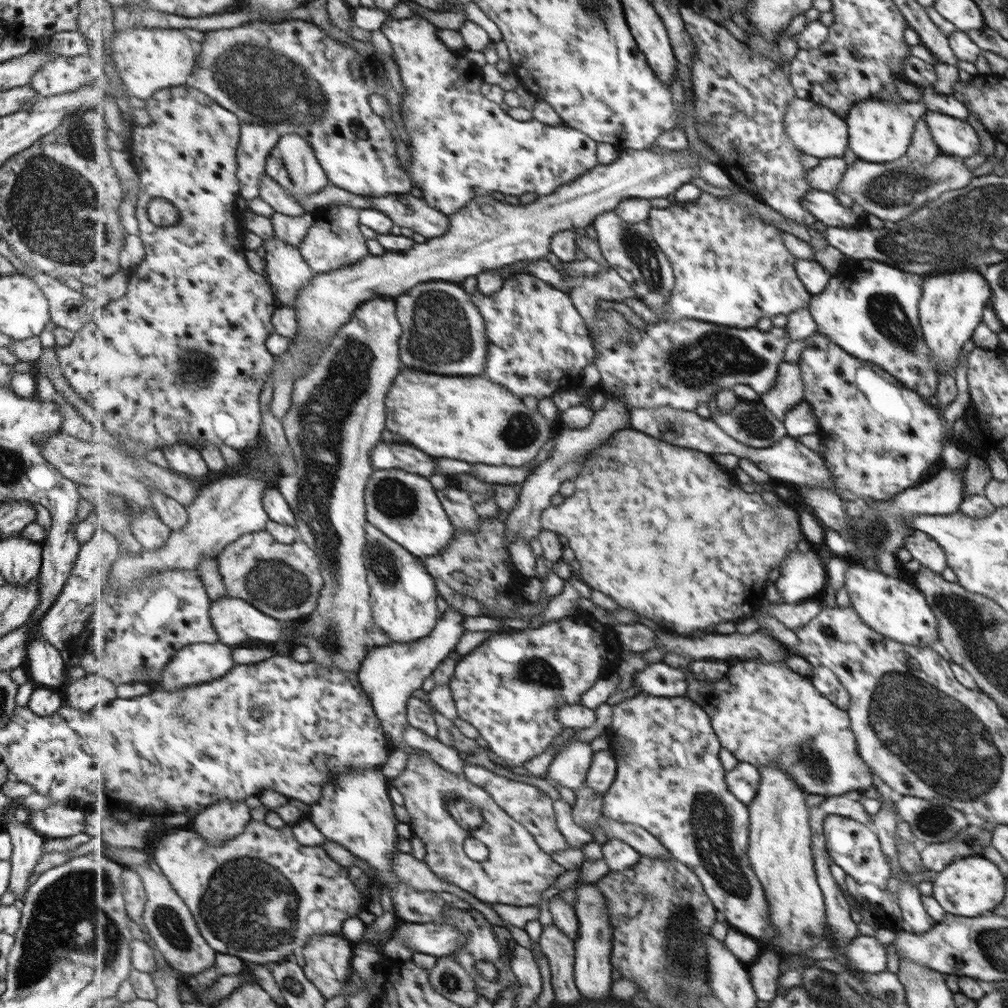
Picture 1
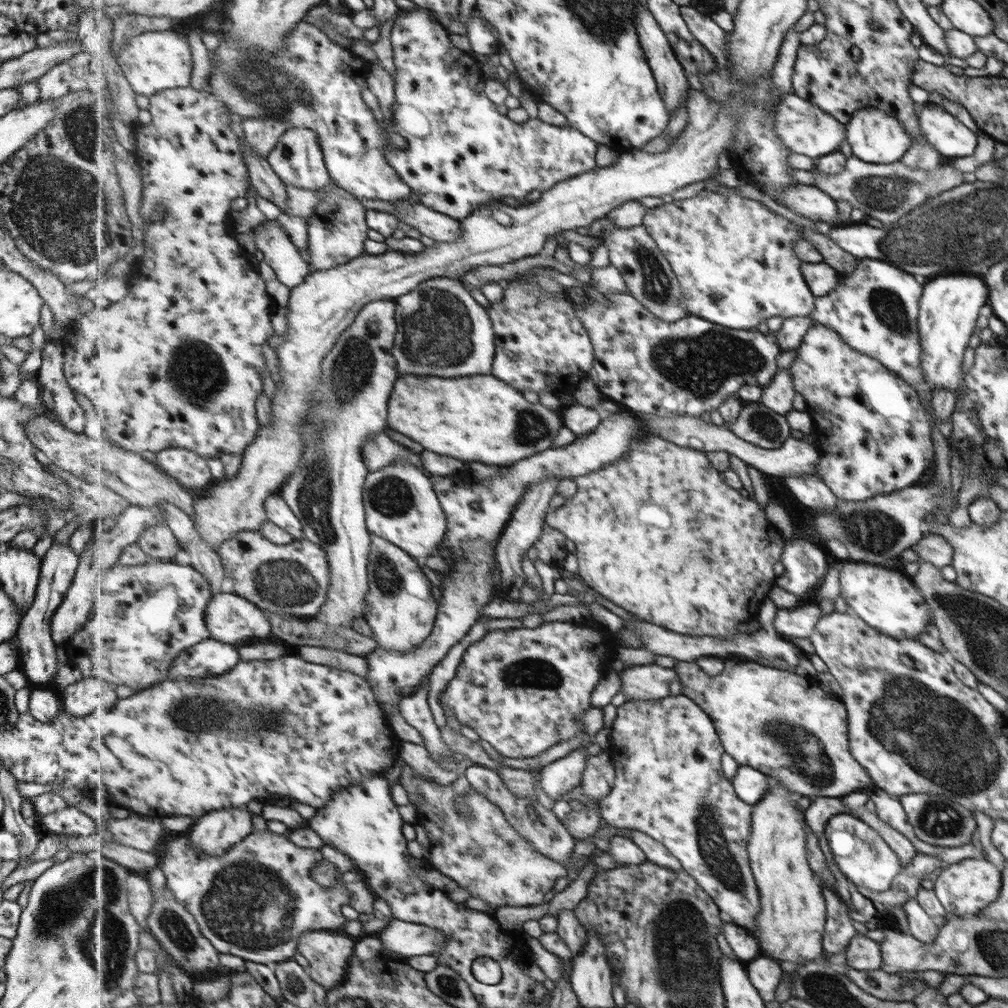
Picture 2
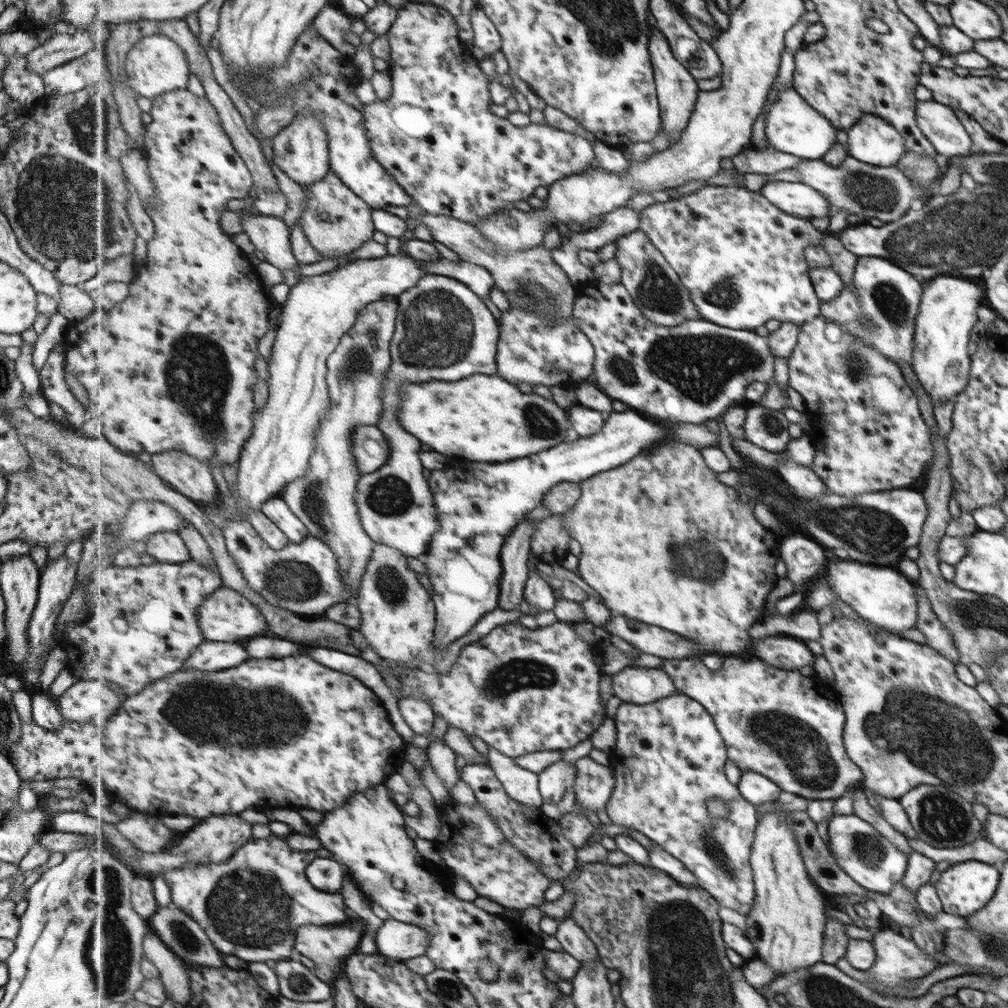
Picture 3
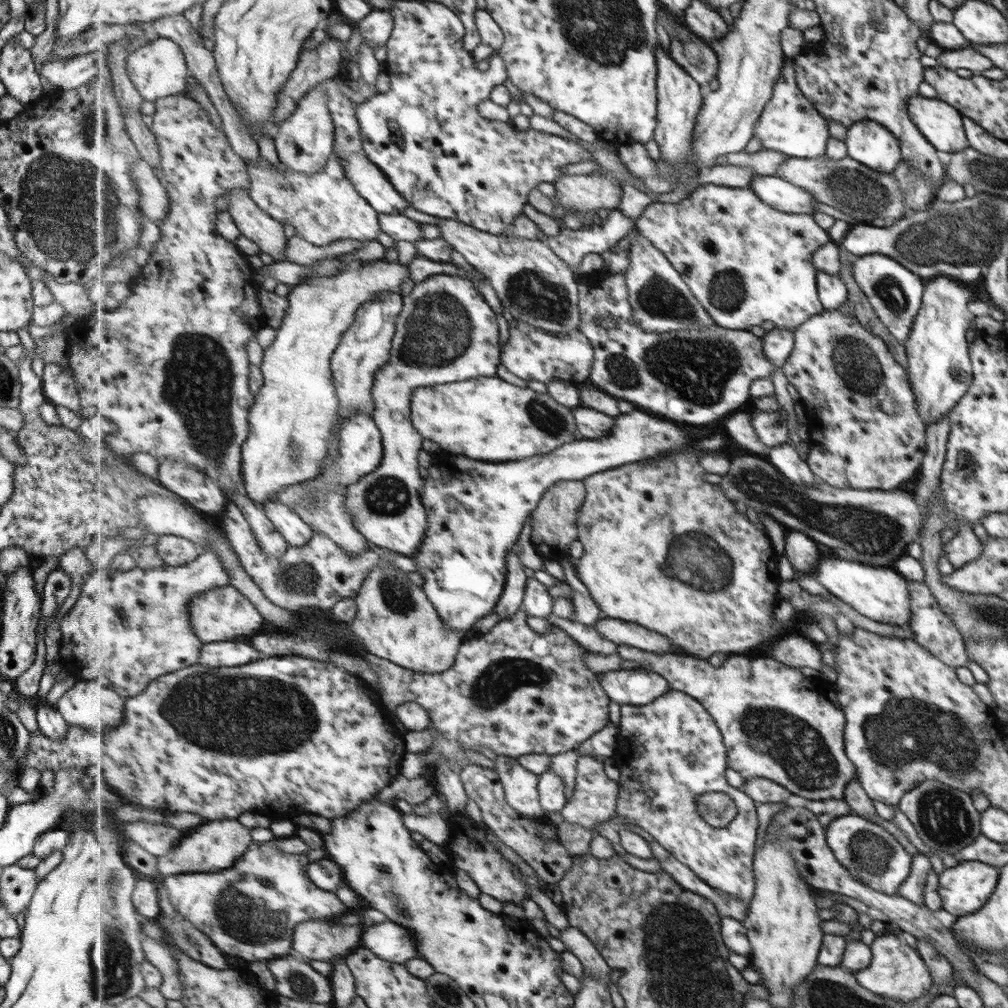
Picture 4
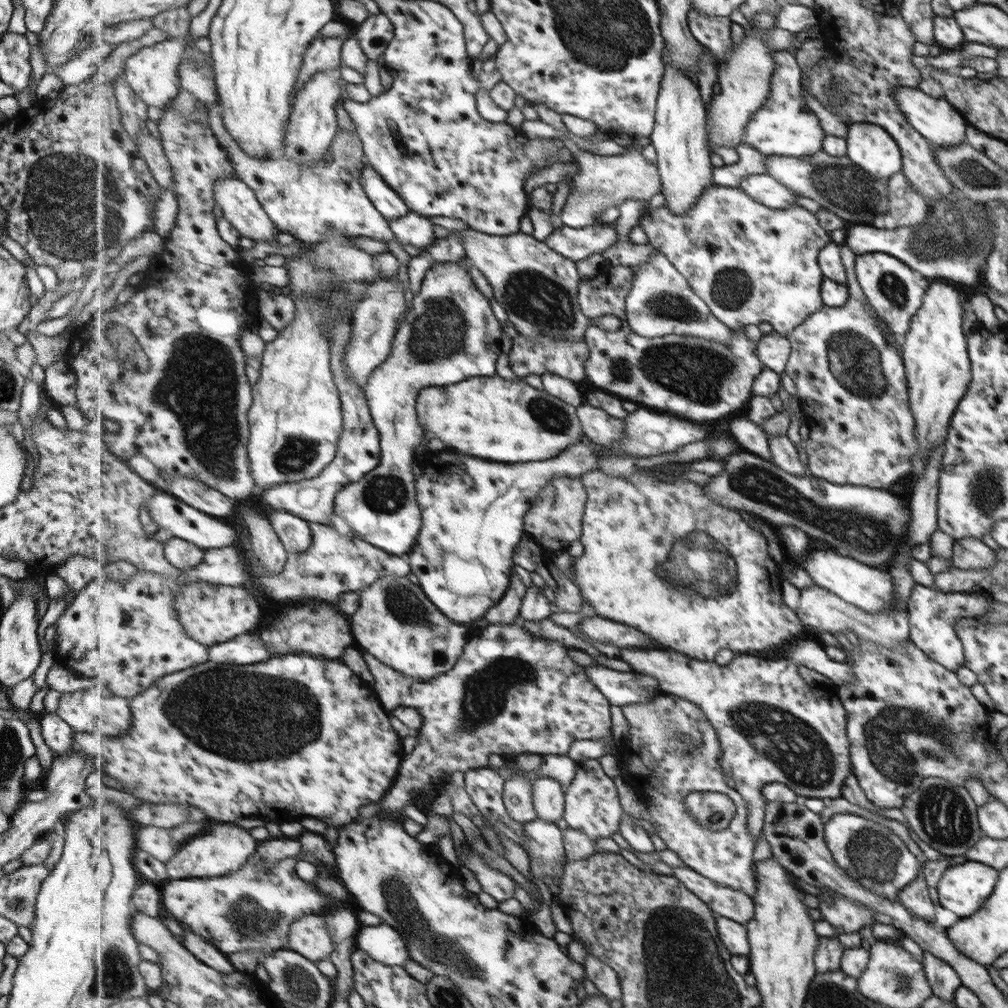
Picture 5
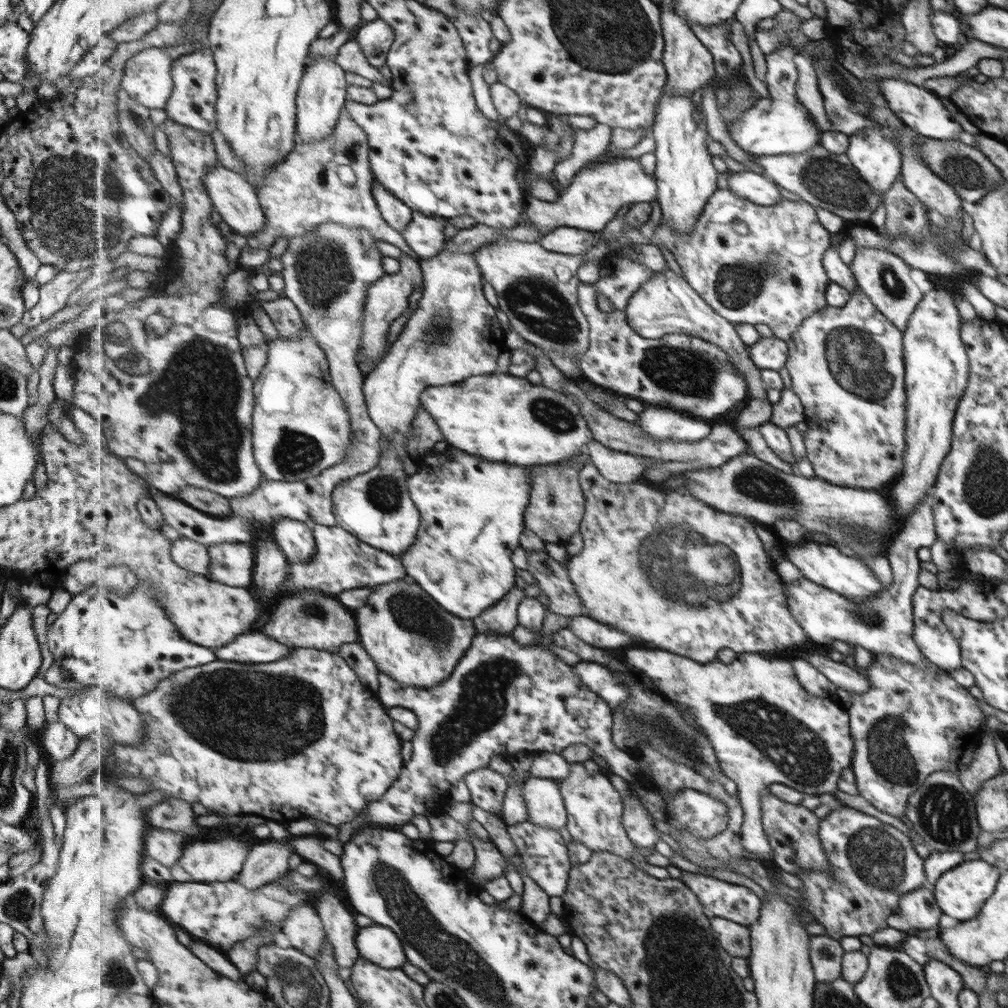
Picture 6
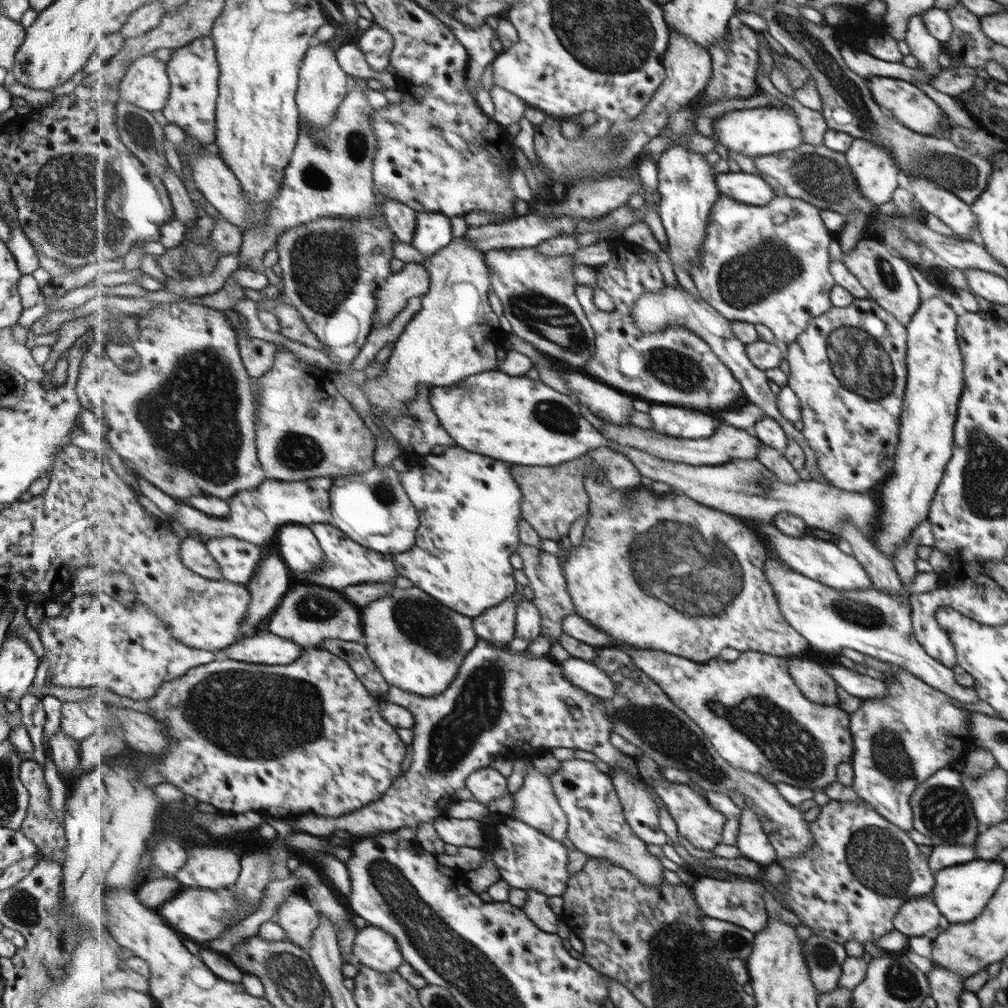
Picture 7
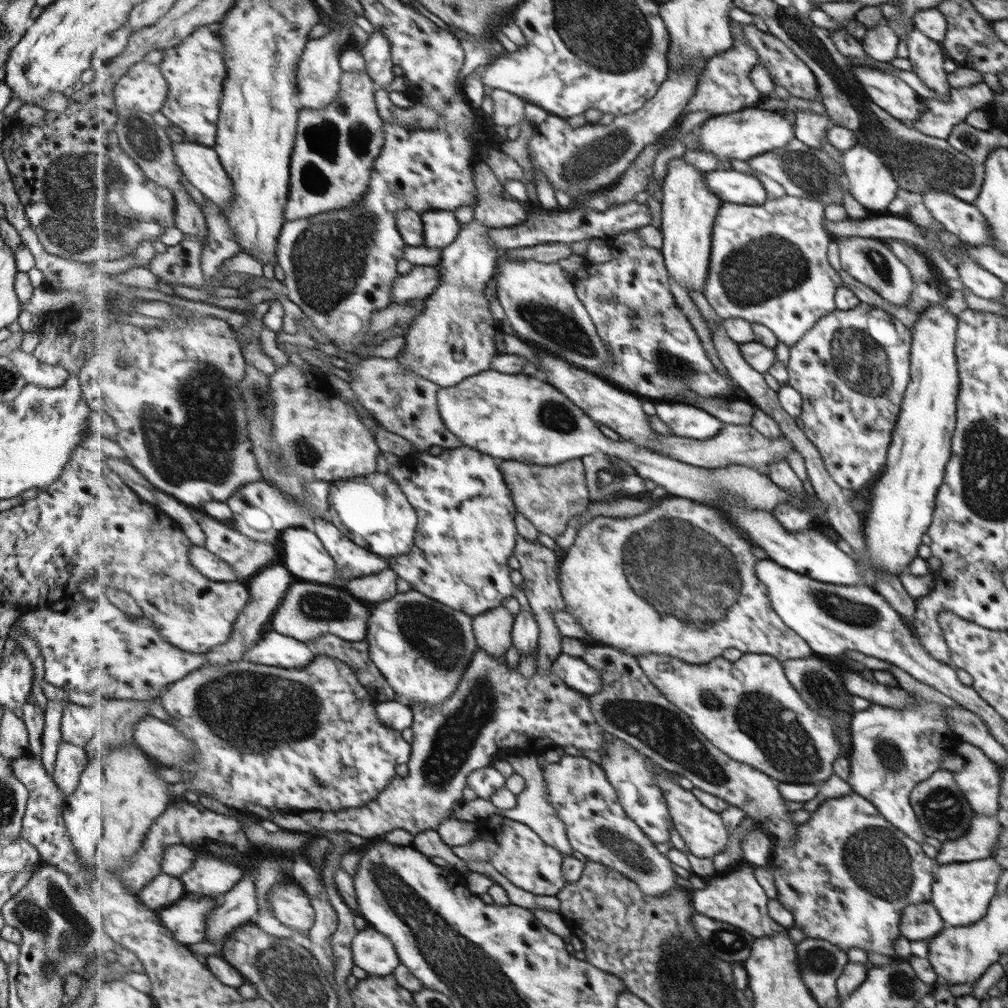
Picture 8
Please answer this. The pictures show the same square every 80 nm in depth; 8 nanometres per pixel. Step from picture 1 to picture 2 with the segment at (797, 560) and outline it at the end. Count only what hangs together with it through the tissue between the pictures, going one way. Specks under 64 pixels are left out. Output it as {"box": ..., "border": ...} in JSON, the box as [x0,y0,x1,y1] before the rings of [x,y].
{"box":[776,537,827,598],"border":[[[794,537],[791,542],[785,546],[785,554],[783,554],[783,573],[778,576],[776,586],[794,594],[798,598],[801,596],[807,596],[809,592],[813,592],[815,588],[819,588],[823,577],[826,573],[827,561],[825,561],[825,555],[811,540]]]}

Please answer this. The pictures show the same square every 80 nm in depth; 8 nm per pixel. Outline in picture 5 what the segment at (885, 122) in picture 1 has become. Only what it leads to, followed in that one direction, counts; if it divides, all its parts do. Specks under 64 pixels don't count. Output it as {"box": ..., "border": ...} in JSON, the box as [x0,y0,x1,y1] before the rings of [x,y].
{"box":[845,123,899,180],"border":[[[851,123],[846,128],[845,157],[873,180],[889,180],[899,173],[899,148],[883,127],[871,123]]]}

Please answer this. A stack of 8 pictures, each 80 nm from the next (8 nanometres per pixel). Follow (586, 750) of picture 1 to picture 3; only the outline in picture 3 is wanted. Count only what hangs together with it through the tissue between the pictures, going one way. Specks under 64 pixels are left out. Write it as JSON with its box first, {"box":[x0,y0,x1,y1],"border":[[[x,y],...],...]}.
{"box":[540,760,578,804],"border":[[[561,760],[546,768],[540,775],[540,793],[544,802],[559,804],[569,788],[574,788],[578,768]]]}

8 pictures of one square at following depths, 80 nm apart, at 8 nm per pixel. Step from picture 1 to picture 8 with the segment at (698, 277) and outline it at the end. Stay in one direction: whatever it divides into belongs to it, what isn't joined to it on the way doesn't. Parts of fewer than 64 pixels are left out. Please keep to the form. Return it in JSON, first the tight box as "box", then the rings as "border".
{"box":[704,194,842,347],"border":[[[787,194],[781,198],[767,199],[759,206],[723,201],[715,221],[710,277],[704,288],[704,296],[720,318],[742,318],[747,322],[763,324],[777,341],[790,347],[813,328],[818,318],[835,310],[833,292],[842,285],[842,280],[825,258],[829,236],[821,224],[823,205],[816,199]]]}

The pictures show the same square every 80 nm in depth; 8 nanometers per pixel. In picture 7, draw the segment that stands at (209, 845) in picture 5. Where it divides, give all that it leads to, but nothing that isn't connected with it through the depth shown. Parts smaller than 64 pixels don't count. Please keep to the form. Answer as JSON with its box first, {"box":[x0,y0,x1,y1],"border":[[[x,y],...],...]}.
{"box":[173,848,242,889],"border":[[[189,848],[189,859],[173,876],[185,887],[231,889],[242,874],[242,850],[227,848]]]}

